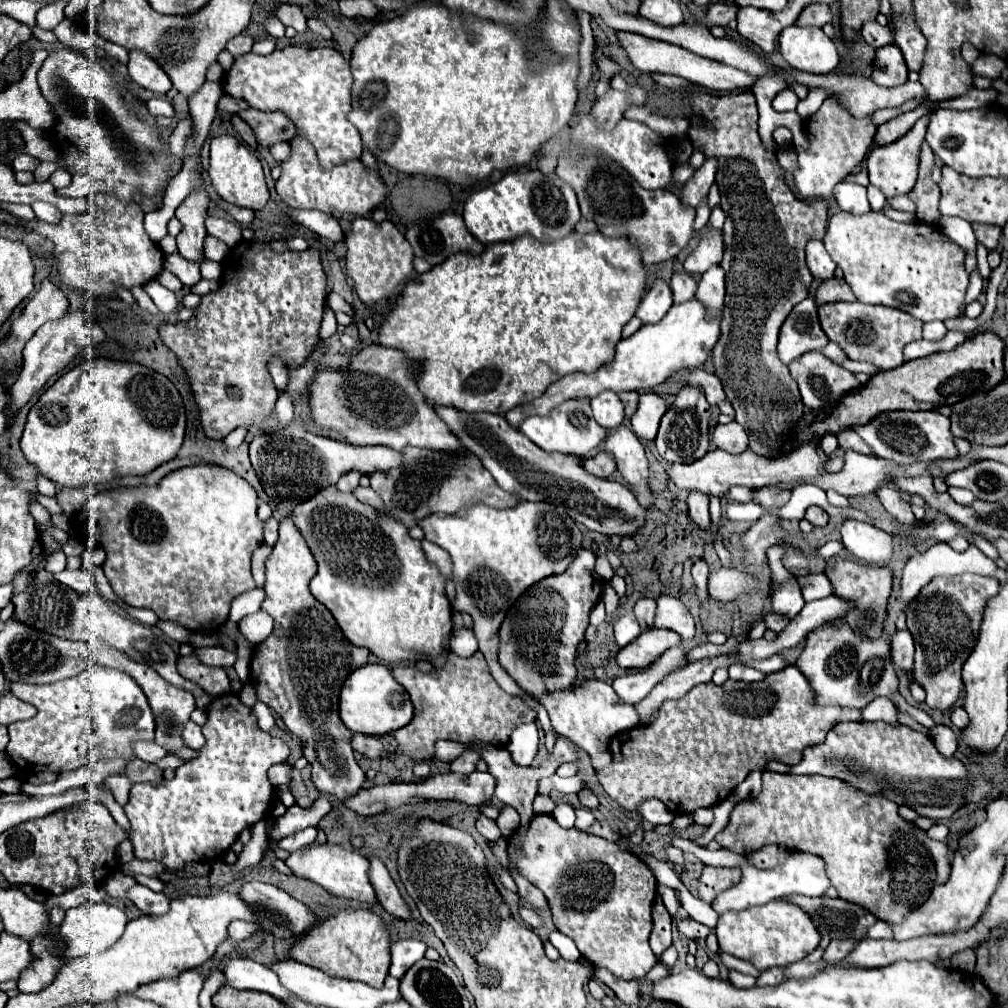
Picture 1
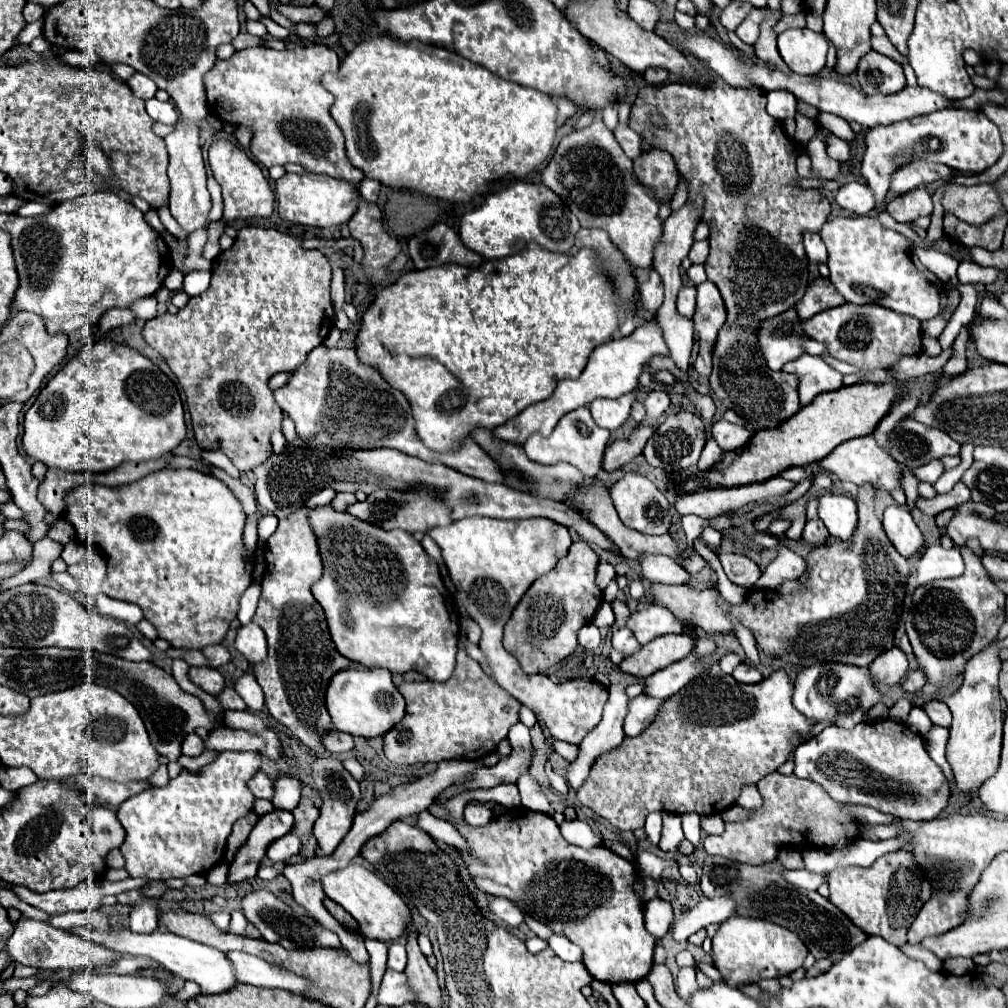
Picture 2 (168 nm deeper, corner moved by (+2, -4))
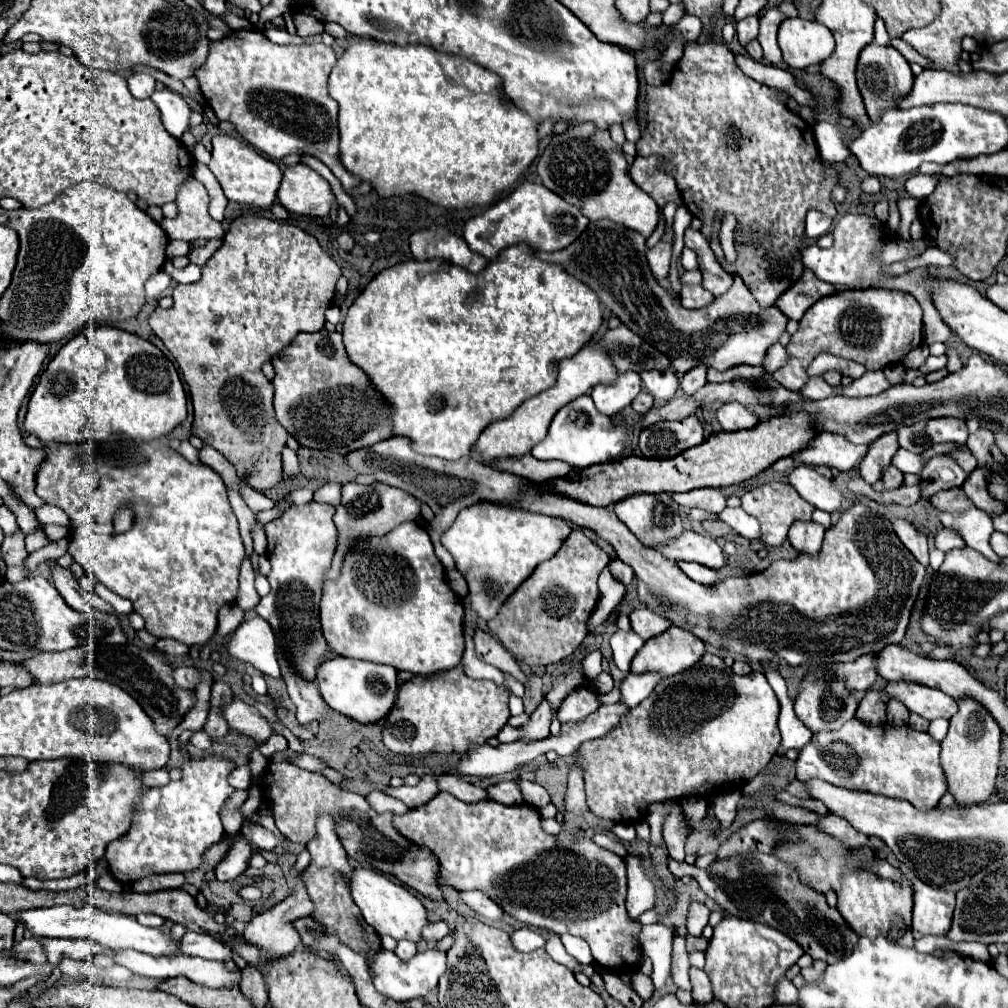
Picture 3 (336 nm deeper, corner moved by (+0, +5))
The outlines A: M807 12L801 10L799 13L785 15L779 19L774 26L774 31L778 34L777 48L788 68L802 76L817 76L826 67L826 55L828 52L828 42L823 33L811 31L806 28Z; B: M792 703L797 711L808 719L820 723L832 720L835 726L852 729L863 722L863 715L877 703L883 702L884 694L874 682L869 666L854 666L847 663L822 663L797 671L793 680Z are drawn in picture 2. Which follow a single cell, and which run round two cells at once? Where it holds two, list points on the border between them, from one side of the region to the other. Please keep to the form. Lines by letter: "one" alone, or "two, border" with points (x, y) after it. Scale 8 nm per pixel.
A: two, border (805, 28), (791, 27), (778, 34)
B: one

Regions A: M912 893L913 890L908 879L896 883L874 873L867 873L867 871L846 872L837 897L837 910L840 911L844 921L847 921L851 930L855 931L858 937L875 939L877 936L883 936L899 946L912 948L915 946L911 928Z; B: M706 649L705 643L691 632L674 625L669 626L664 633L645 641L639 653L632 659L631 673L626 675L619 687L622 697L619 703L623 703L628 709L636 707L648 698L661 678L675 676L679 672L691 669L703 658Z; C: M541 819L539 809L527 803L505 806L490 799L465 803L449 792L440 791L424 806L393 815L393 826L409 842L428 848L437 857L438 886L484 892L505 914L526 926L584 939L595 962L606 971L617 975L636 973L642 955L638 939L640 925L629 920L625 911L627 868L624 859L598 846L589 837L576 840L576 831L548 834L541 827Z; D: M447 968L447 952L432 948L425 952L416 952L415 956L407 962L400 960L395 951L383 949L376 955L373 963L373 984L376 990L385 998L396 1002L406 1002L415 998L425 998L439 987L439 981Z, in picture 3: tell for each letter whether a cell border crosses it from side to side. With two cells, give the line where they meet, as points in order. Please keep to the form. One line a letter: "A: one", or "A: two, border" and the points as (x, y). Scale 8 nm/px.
A: one
B: two, border (631, 673), (654, 672), (661, 677)
C: one
D: one

